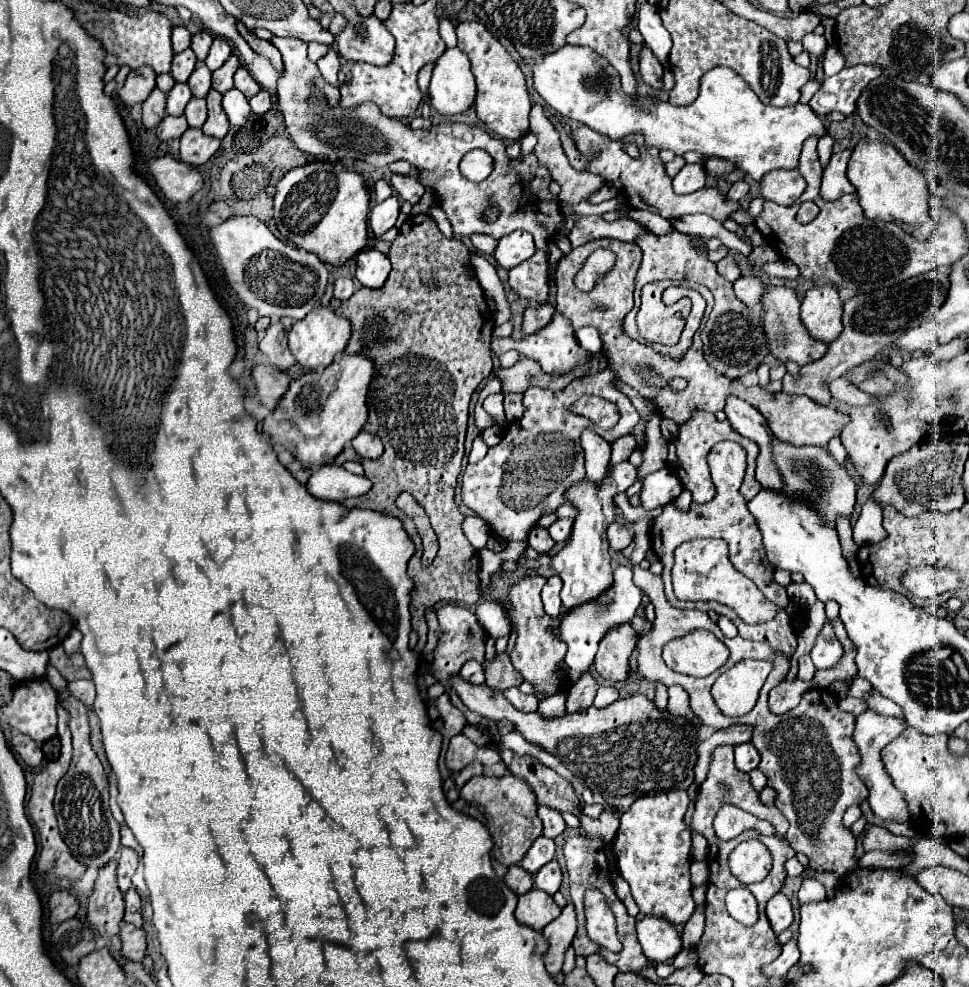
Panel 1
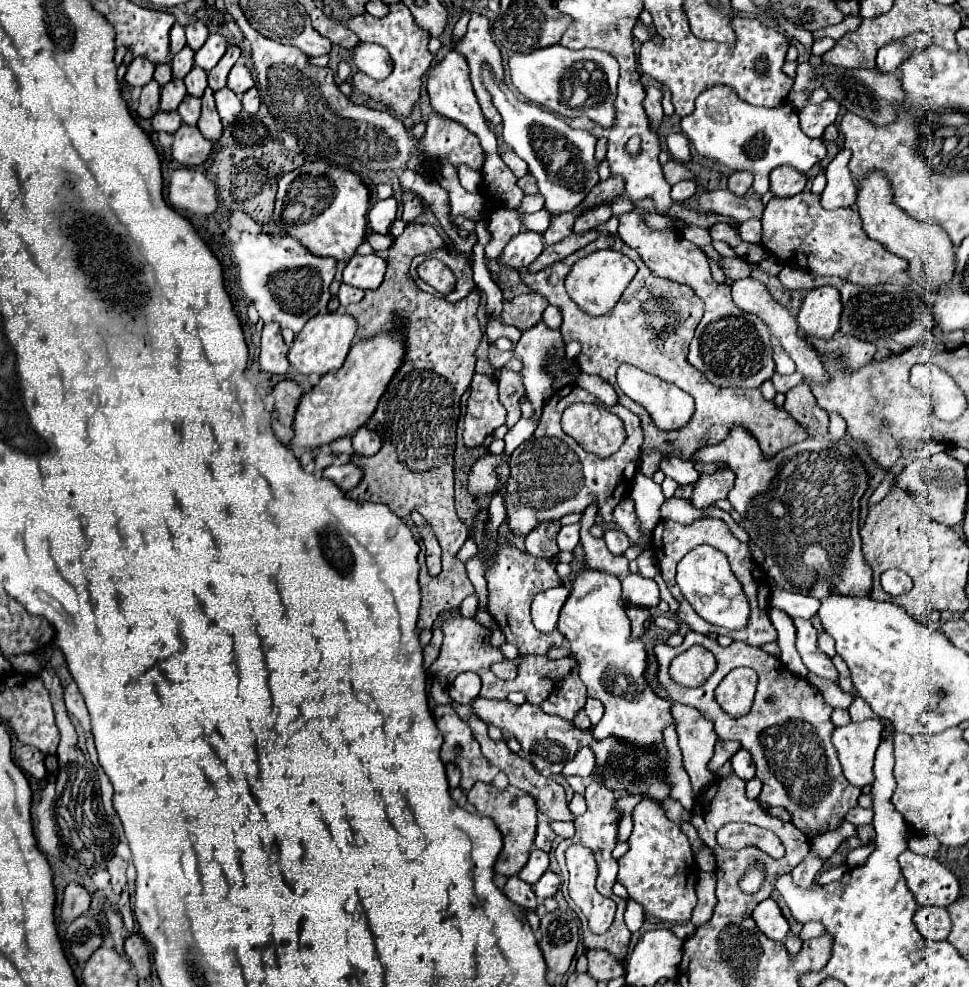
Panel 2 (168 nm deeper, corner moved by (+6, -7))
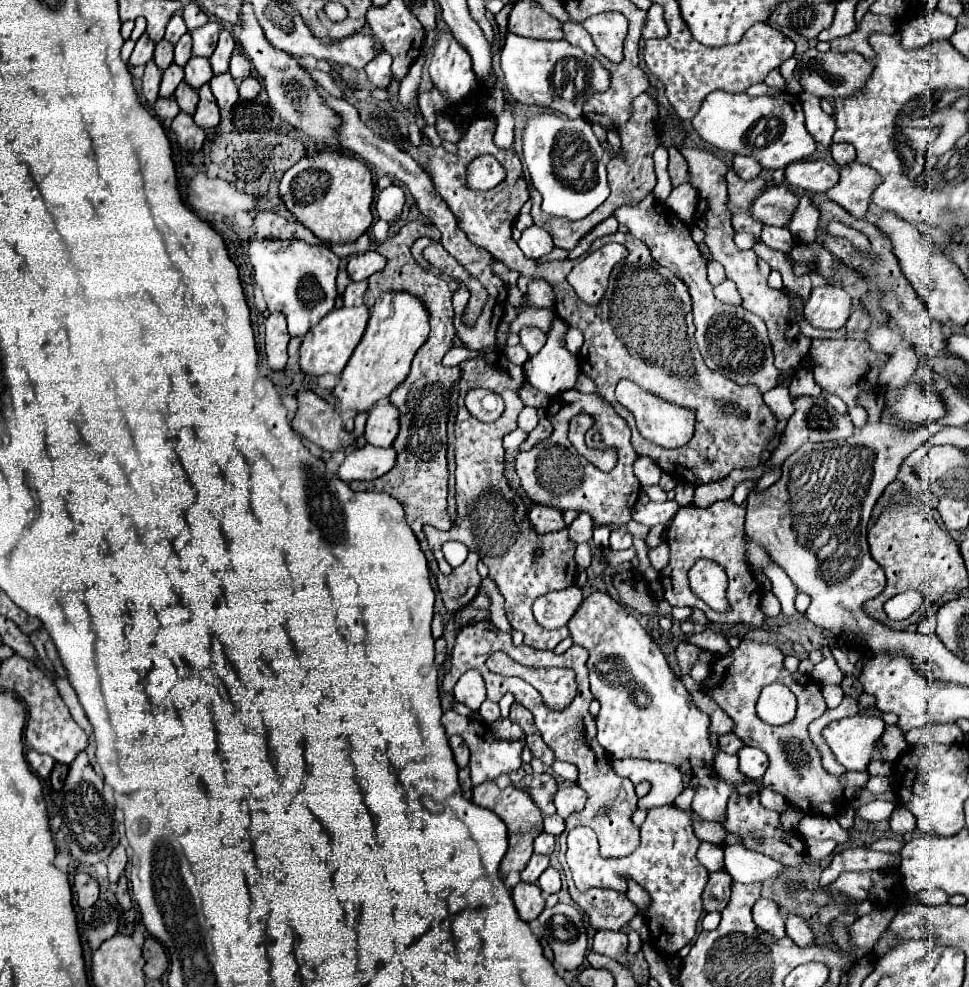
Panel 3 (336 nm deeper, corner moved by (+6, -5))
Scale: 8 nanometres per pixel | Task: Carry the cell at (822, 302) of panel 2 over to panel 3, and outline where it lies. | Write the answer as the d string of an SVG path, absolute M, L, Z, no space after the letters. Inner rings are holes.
M833 284L817 286L811 290L811 298L807 300L803 312L811 326L839 330L845 326L851 314L851 296Z

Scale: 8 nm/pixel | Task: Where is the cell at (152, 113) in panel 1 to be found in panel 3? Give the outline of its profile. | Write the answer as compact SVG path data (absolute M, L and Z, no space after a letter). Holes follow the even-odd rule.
M153 60L145 64L145 74L143 74L143 96L147 98L149 104L153 104L159 96L159 84L161 84L161 70Z

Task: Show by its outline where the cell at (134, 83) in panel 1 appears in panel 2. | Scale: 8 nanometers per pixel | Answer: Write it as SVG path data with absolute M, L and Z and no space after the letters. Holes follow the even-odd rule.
M135 58L135 60L129 64L123 82L125 82L127 86L131 86L131 88L135 88L135 86L145 86L147 82L151 82L153 70L155 70L155 66L151 66L151 62L149 62L147 58Z

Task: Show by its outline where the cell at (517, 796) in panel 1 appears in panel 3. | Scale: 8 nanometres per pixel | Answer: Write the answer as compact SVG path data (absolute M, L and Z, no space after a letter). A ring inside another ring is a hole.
M485 782L473 788L473 802L477 806L493 810L507 826L508 850L500 864L501 876L505 878L510 872L524 870L529 858L533 856L533 840L543 832L543 816L541 816L541 810L531 800L531 796L527 796L527 792L523 790L517 790L515 786L499 788L495 782Z

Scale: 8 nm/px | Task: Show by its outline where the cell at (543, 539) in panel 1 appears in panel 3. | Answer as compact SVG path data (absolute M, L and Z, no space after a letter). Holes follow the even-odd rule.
M531 502L529 518L531 518L531 522L533 522L533 526L535 526L535 530L539 534L543 534L543 532L555 532L555 530L559 530L559 528L565 526L561 512L557 508L551 508L551 506L545 506L545 504Z

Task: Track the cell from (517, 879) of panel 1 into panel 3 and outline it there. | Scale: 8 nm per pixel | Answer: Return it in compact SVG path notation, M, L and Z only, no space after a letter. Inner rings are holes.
M521 882L513 888L511 894L513 894L515 908L519 912L519 918L525 922L535 920L541 914L541 910L545 908L545 898L541 896L541 890L537 884Z

